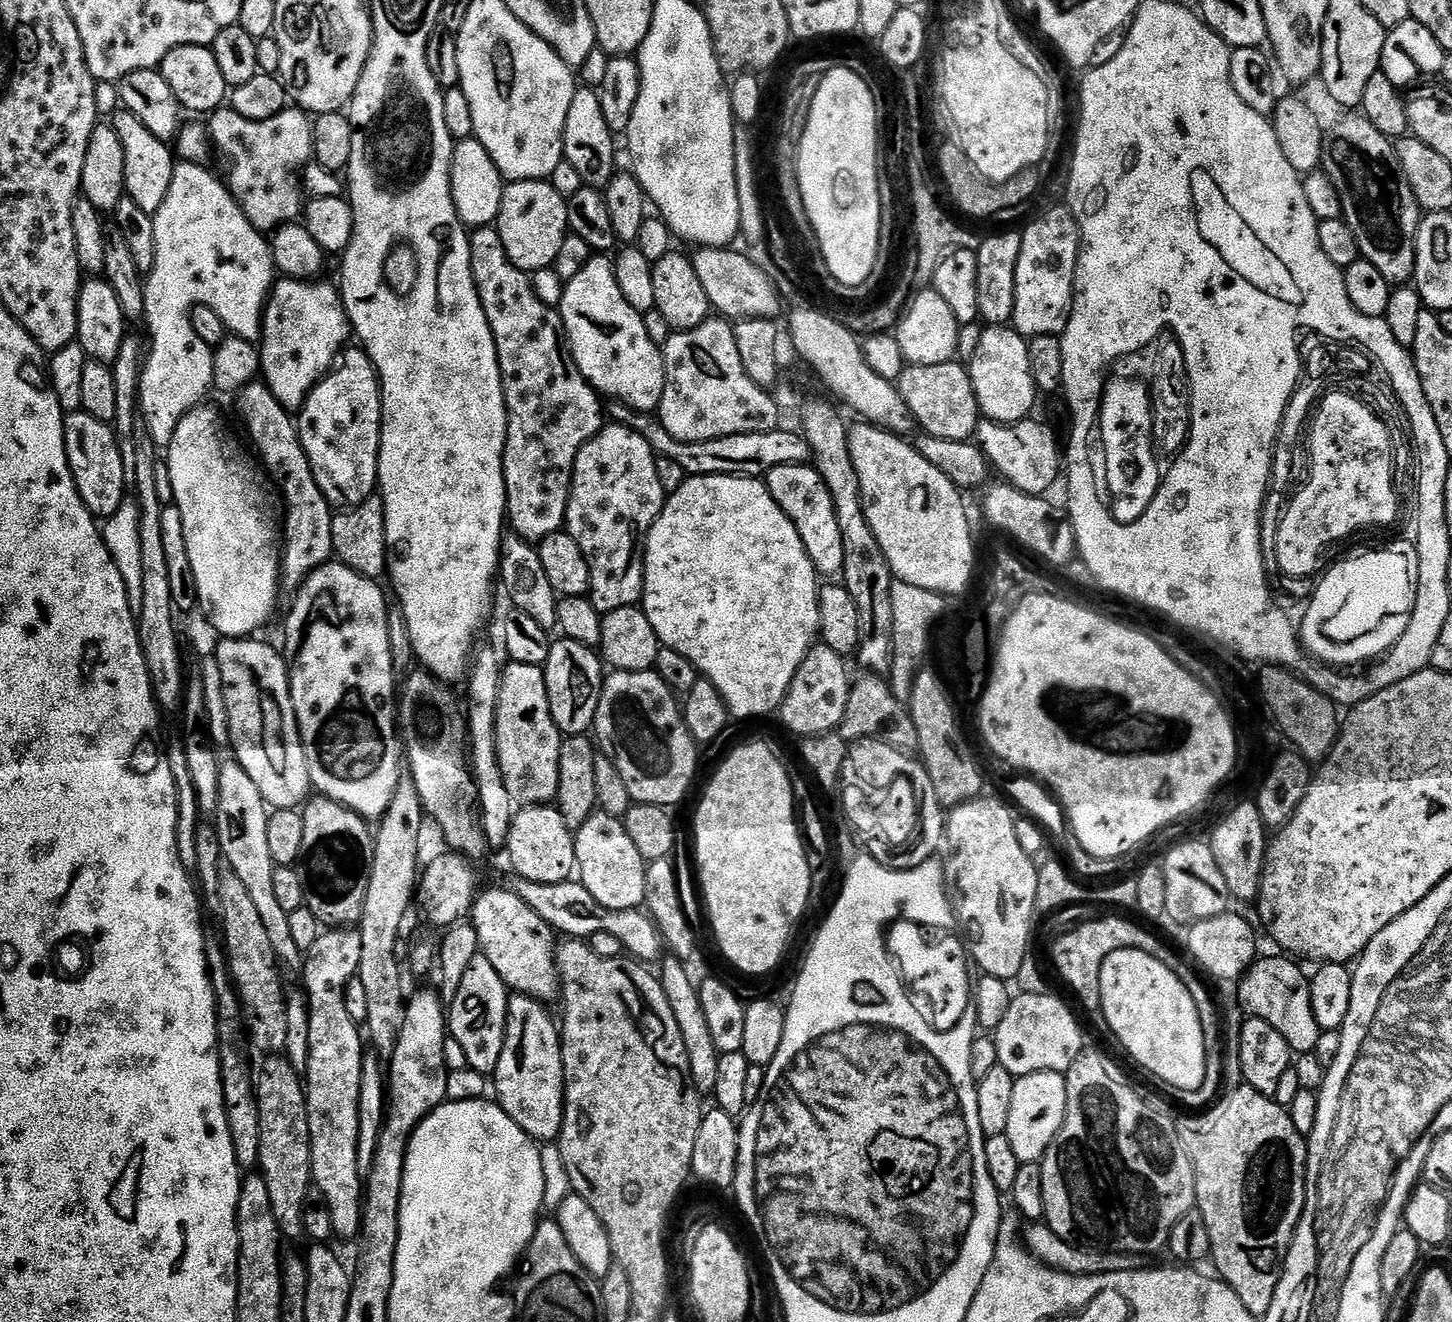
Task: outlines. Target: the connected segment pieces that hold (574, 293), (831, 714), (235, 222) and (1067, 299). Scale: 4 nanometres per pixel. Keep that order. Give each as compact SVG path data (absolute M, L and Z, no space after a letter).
M593 255L592 261L578 273L573 280L564 285L564 297L558 309L560 319L564 322L564 335L572 361L578 370L601 397L630 406L639 412L655 413L662 402L662 390L666 386L664 353L661 345L650 342L646 334L646 322L643 315L626 302L625 295L616 281L613 261L607 255Z
M823 642L817 643L809 652L783 704L778 709L778 717L799 738L826 736L839 729L846 708L850 702L853 681L848 680L848 668L845 657L830 650Z
M180 162L173 167L172 181L170 182L170 190L166 190L166 202L162 202L162 206L158 206L155 216L152 217L154 222L154 246L156 253L154 254L154 266L152 271L147 273L144 281L144 315L143 319L148 320L148 336L152 339L152 349L148 352L148 361L144 364L144 373L140 376L140 412L144 415L143 427L148 433L148 437L156 445L157 449L167 449L168 443L174 438L174 430L178 430L178 422L182 422L182 418L192 409L201 407L205 403L204 400L208 396L208 392L213 391L214 384L214 368L215 358L213 356L214 349L198 336L194 326L192 325L192 312L198 307L209 307L218 314L221 325L233 337L240 337L243 340L251 342L259 341L264 330L264 311L268 303L269 297L272 295L274 285L278 279L276 263L272 257L272 245L266 239L265 233L260 232L246 218L246 214L242 214L242 210L238 206L238 202L228 192L228 188L224 185L223 179L219 175L210 173L204 169L205 165L200 162Z
M1067 206L1052 208L1029 222L1020 232L1022 254L1014 286L1011 327L1021 336L1061 337L1070 322L1072 298L1076 294L1076 267L1080 262L1080 227Z

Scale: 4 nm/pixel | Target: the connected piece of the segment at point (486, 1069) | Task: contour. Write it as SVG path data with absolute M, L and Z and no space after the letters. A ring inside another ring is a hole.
M479 954L470 962L470 966L467 967L462 980L454 984L454 990L456 990L456 993L452 996L452 1008L450 1004L446 1012L447 1031L450 1033L451 1039L456 1040L458 1046L462 1046L462 1050L466 1054L468 1068L480 1072L481 1075L487 1078L491 1077L498 1066L498 1058L502 1058L504 1035L508 1029L510 989L502 982L498 970L494 970L494 966L490 966L490 958Z

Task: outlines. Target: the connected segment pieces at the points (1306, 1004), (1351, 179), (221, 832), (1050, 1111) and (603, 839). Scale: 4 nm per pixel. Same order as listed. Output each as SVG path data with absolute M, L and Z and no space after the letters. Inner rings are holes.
M1284 954L1257 959L1238 981L1236 996L1245 1017L1270 1022L1292 1048L1293 1053L1315 1053L1322 1039L1318 1022L1314 1019L1314 1006L1310 1006L1310 980L1295 964L1295 959Z
M1344 114L1344 117L1341 118L1341 120L1336 120L1333 122L1331 125L1330 123L1327 125L1325 134L1324 134L1324 145L1322 146L1322 158L1320 159L1320 163L1322 165L1322 172L1325 172L1326 175L1328 175L1328 180L1330 183L1332 183L1332 188L1334 191L1336 191L1336 196L1338 199L1340 199L1340 208L1342 211L1342 218L1347 222L1347 224L1350 226L1350 230L1354 234L1354 238L1358 242L1358 246L1360 247L1360 255L1363 257L1363 259L1366 259L1370 261L1374 266L1378 266L1379 272L1382 273L1382 278L1386 278L1388 280L1388 283L1393 285L1393 286L1404 286L1409 283L1415 277L1416 274L1416 235L1418 234L1418 226L1420 225L1421 219L1422 219L1422 205L1417 202L1416 200L1416 188L1414 187L1413 181L1410 179L1408 181L1408 176L1406 173L1404 173L1404 168L1402 165L1400 165L1400 156L1398 153L1396 153L1396 148L1393 143L1393 141L1388 137L1386 134L1382 134L1382 130L1378 130L1374 126L1374 122L1370 122L1369 120L1366 119L1366 117L1362 114Z
M236 762L221 767L218 778L218 798L214 815L214 827L220 839L220 855L223 863L246 886L250 899L254 901L254 910L262 918L266 934L263 939L270 946L274 946L277 961L285 969L297 968L302 964L302 953L298 942L294 942L294 933L290 931L289 912L282 910L278 898L274 894L274 870L277 865L272 860L269 839L266 836L269 809L264 803L258 786L250 779L246 770L240 768Z
M1035 1072L1016 1077L1014 1095L1010 1098L1010 1122L1007 1137L1021 1164L1043 1160L1050 1142L1066 1118L1066 1075L1063 1072Z
M600 810L580 828L575 829L574 835L579 883L584 884L586 890L590 890L590 894L594 894L594 898L598 898L598 902L602 902L602 906L606 906L610 910L639 909L644 903L646 894L646 862L642 858L642 854L638 854L638 846L634 846L630 834L626 834L623 819L616 817L615 820L614 817L607 816L603 810Z

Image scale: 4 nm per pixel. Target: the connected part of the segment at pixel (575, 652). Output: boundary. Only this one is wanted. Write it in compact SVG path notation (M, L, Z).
M560 638L560 641L556 640L551 645L549 658L542 667L546 678L546 694L550 698L552 721L565 737L585 735L595 725L598 698L604 689L606 668L601 657L591 648Z

